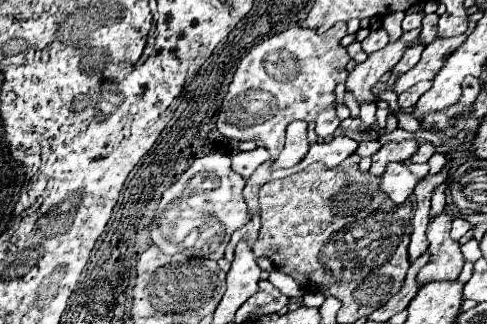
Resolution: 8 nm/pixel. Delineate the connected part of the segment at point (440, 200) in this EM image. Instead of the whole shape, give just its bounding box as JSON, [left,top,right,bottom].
[430,180,448,218]

